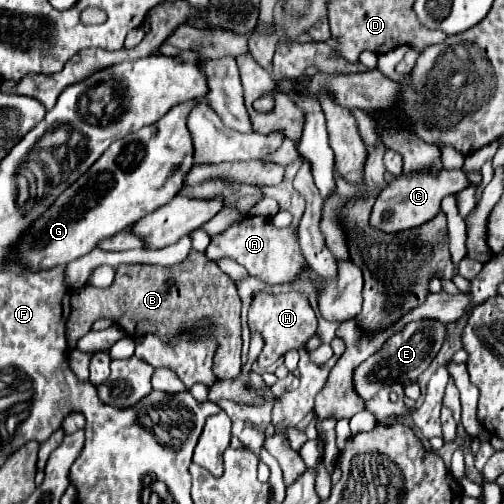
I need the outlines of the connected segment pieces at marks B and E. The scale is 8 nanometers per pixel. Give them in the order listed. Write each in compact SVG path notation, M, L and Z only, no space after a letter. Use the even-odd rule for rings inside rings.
M190 251L190 255L172 267L162 267L162 265L118 265L116 267L116 277L114 283L106 289L98 289L92 285L86 285L78 291L72 293L72 313L68 319L68 345L78 341L90 331L90 325L98 319L110 319L114 325L118 325L128 337L144 337L144 335L158 335L164 343L176 341L180 335L194 335L198 339L210 337L218 341L218 351L214 353L214 375L218 379L234 379L240 375L242 363L240 363L240 349L242 349L242 339L240 339L240 297L236 291L234 281L210 259L206 259L204 253L200 251ZM208 319L214 329L194 329L186 327L184 323L188 321L200 321Z
M422 319L422 321L414 321L408 323L402 331L394 333L384 347L380 347L374 355L370 355L370 359L366 359L362 365L358 365L354 369L354 391L364 399L372 399L378 389L394 383L394 381L402 381L402 383L412 383L416 381L416 377L430 365L430 361L436 357L436 353L440 351L442 343L446 339L446 325L444 323L434 323L432 319Z

